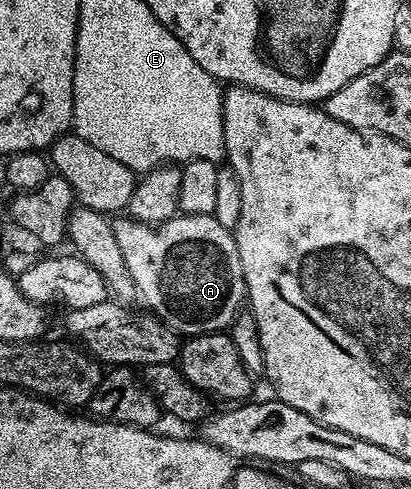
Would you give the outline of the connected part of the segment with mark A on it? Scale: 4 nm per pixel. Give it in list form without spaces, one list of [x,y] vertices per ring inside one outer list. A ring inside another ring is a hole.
[[[177,214],[175,218],[159,226],[147,226],[128,217],[112,223],[114,237],[122,251],[130,276],[133,277],[139,298],[165,328],[177,331],[183,337],[214,335],[231,328],[236,316],[241,314],[246,303],[246,288],[242,273],[242,257],[238,257],[236,236],[224,228],[211,215]]]

